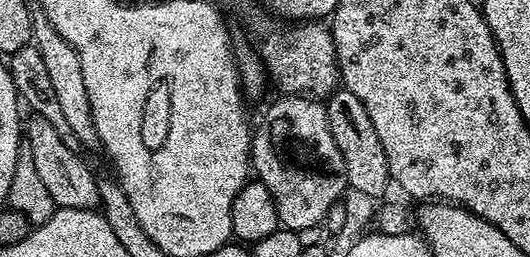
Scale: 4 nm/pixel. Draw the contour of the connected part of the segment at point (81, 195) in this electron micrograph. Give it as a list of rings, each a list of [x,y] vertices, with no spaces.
[[[32,113],[24,123],[23,138],[29,158],[33,161],[39,178],[46,184],[54,207],[63,209],[96,209],[98,198],[98,177],[73,152],[73,148],[59,138],[53,123],[37,113]]]

